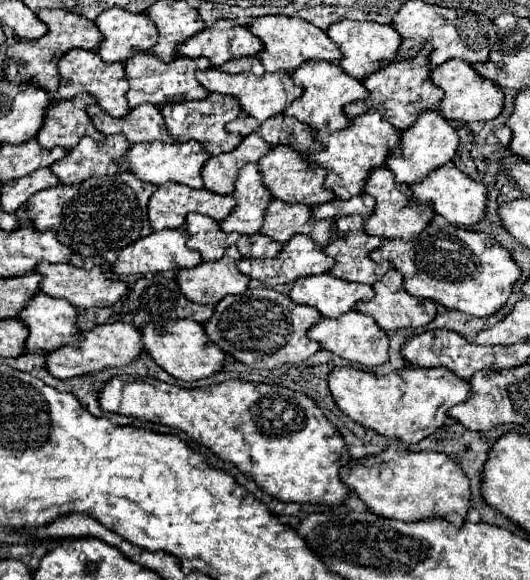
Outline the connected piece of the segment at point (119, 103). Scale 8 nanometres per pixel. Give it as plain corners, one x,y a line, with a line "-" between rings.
73,49
65,53
59,61
59,75
61,75
61,85
59,85
59,97
61,99
73,99
79,93
89,93
97,99
97,103
111,115
111,117
125,117
129,115
129,105
125,99
127,91
127,79
125,79
125,67
123,63
103,63
95,51
85,51
85,49

